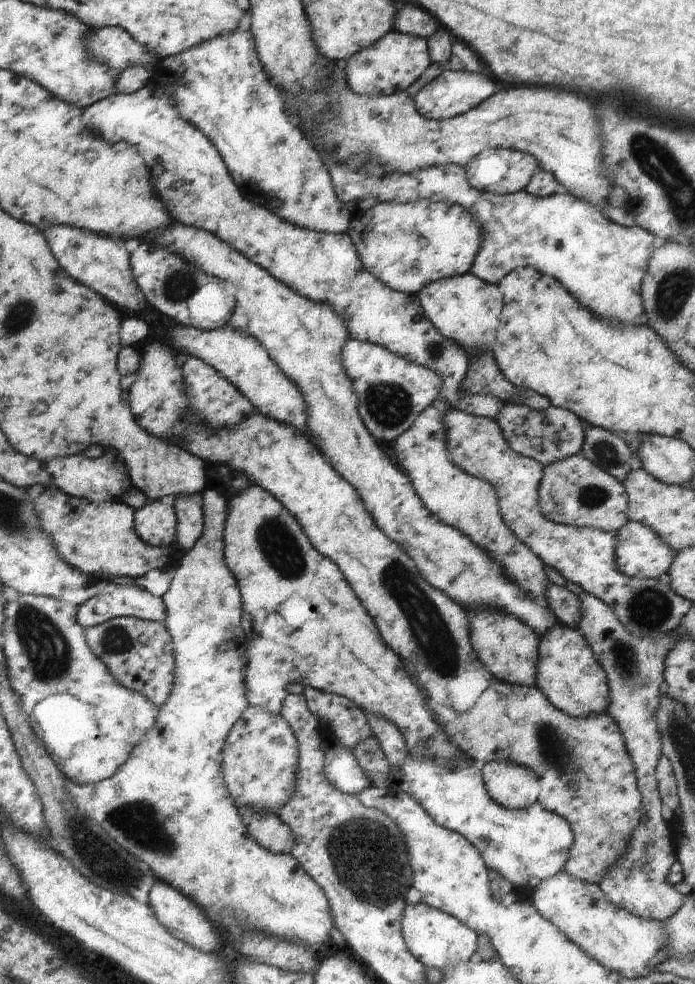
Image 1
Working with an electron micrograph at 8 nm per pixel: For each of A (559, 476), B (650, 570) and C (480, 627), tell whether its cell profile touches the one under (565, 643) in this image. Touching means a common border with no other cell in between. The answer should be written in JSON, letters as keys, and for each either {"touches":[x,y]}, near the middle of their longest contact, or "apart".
{"A":"apart","B":"apart","C":{"touches":[536,662]}}

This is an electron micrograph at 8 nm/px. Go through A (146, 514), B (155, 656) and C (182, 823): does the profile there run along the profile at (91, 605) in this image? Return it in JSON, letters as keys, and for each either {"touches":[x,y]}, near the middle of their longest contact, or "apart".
{"A":"apart","B":{"touches":[121,616]},"C":{"touches":[164,607]}}

